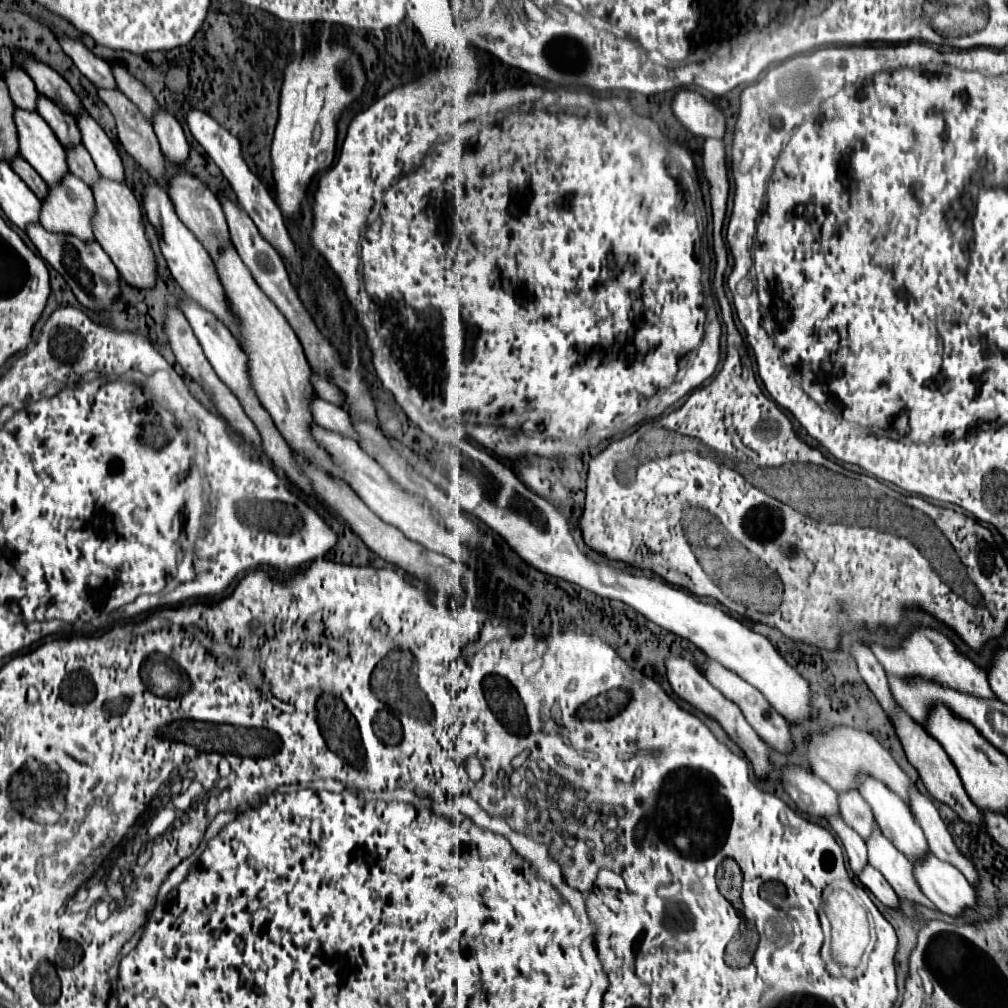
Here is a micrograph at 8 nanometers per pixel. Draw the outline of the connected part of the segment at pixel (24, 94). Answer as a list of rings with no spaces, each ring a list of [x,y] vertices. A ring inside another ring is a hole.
[[[9,69],[5,73],[5,81],[7,81],[9,91],[11,91],[11,97],[15,99],[15,105],[19,109],[37,111],[39,93],[35,89],[33,79],[25,71],[21,71],[21,69]]]

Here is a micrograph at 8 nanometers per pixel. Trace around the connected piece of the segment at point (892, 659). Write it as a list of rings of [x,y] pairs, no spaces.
[[[929,627],[913,629],[907,635],[907,639],[903,641],[903,647],[897,651],[889,651],[881,645],[871,645],[871,649],[889,675],[897,675],[901,679],[919,677],[925,681],[941,683],[941,687],[947,687],[947,689],[953,689],[953,691],[959,691],[965,695],[973,695],[979,699],[997,699],[997,695],[993,695],[993,691],[989,687],[987,675],[971,659],[961,655],[957,651],[957,647],[935,629],[929,629]]]

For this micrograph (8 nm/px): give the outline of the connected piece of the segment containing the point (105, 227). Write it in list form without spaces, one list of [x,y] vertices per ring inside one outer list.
[[[101,177],[97,185],[93,187],[95,203],[97,203],[97,215],[93,219],[93,229],[97,243],[105,249],[105,253],[115,263],[121,279],[135,287],[135,289],[153,289],[157,283],[157,261],[153,247],[145,235],[143,225],[143,207],[139,199],[133,195],[133,191],[125,183],[117,183],[111,179]]]

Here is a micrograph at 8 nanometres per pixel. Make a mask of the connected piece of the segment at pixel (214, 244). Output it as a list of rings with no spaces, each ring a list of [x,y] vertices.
[[[185,169],[177,171],[177,175],[169,179],[169,197],[173,199],[173,205],[175,205],[175,211],[177,211],[179,219],[201,241],[201,245],[207,249],[211,259],[217,259],[219,251],[231,245],[229,227],[225,223],[225,213],[223,213],[221,203],[217,201],[217,197],[209,191],[207,185],[203,185],[197,177],[191,177],[191,173],[187,173]]]

